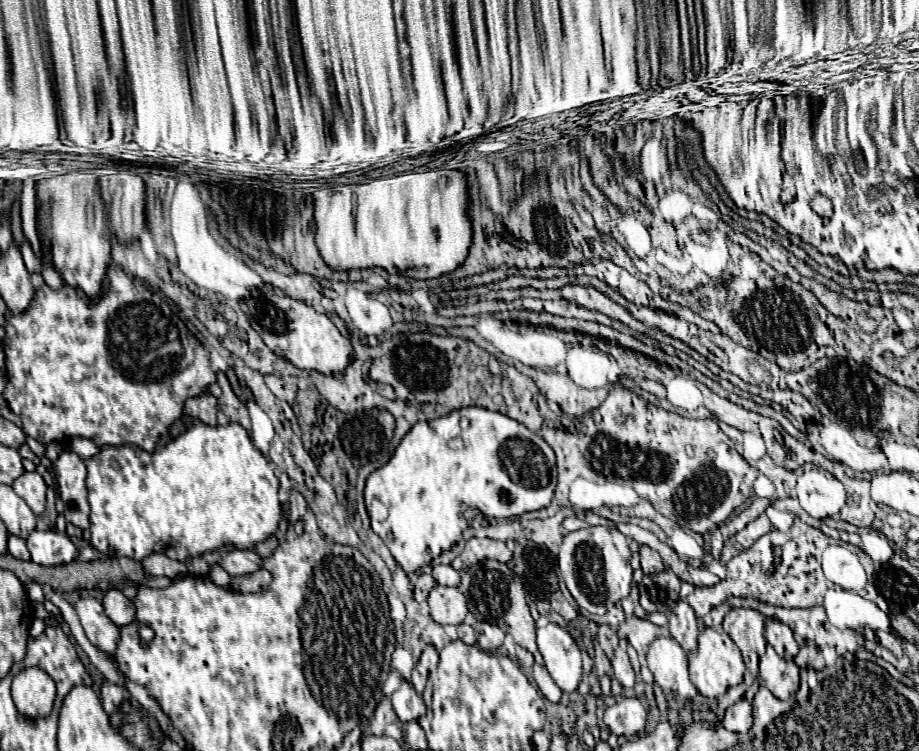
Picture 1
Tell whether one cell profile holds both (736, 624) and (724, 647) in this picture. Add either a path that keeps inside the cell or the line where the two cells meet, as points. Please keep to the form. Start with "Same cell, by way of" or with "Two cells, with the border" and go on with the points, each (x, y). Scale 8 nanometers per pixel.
Two cells, with the border (721, 629), (728, 633), (732, 641), (740, 648), (745, 663), (743, 683)

